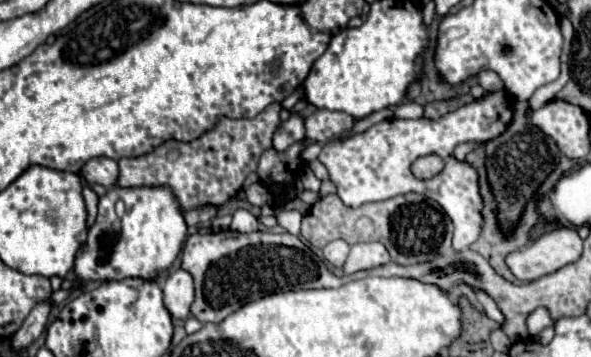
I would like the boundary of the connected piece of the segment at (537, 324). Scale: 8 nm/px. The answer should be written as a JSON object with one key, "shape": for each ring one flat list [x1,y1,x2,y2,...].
{"shape":[[545,309,533,311,533,313,529,315,529,319,527,319,527,327,529,327,529,333,531,333,531,335,537,335,539,331,543,331,543,329,549,327,549,325,553,325,553,321,551,321,551,317,549,317,549,313,547,313]]}

